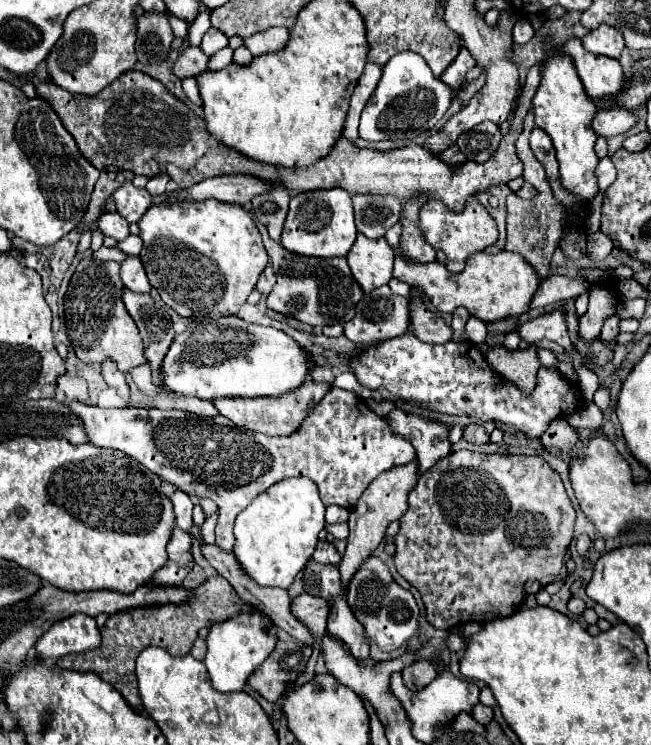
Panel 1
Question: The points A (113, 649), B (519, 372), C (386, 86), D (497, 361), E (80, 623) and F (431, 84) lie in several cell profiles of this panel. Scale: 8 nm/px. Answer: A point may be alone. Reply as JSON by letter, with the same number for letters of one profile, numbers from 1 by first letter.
{"A":1,"B":2,"C":3,"D":2,"E":4,"F":3}

